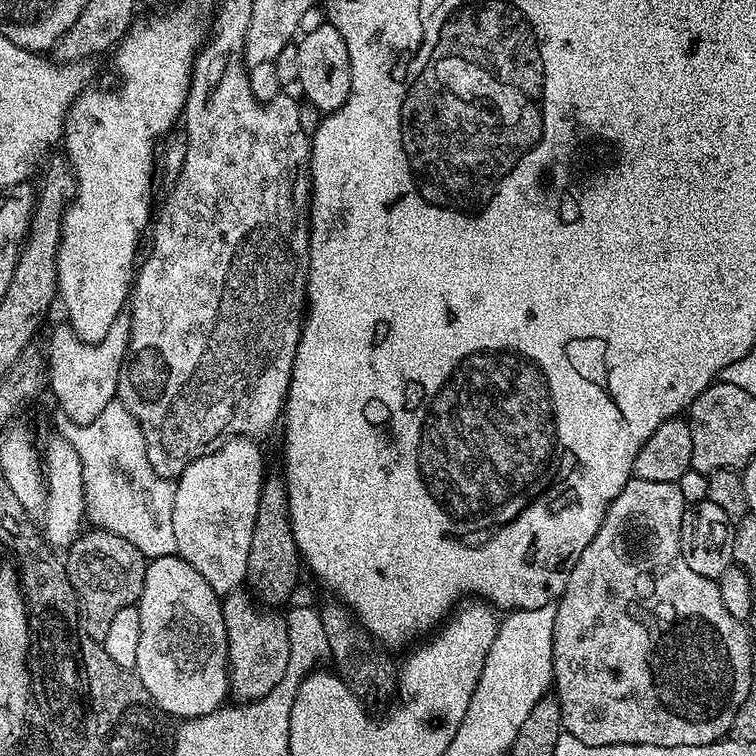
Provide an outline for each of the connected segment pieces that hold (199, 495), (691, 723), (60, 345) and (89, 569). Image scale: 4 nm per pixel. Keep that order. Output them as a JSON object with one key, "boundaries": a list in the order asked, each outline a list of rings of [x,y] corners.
{"boundaries":[[[[228,438],[219,446],[206,453],[205,456],[199,456],[196,460],[192,460],[186,466],[186,470],[182,470],[182,474],[175,477],[175,494],[173,508],[174,535],[177,543],[177,553],[183,560],[190,562],[190,566],[194,566],[194,570],[198,570],[198,574],[202,574],[202,578],[206,578],[206,582],[210,582],[210,586],[217,594],[227,594],[235,592],[245,583],[248,575],[248,559],[250,558],[250,538],[254,534],[254,522],[258,518],[258,498],[260,491],[264,485],[264,477],[266,469],[264,469],[264,456],[260,453],[260,448],[255,439],[252,438]]],[[[631,479],[628,485],[621,490],[616,498],[608,503],[608,509],[604,512],[602,522],[598,526],[598,532],[594,534],[594,538],[590,538],[590,546],[586,546],[586,550],[582,550],[582,558],[578,558],[578,562],[574,566],[574,570],[570,570],[570,578],[566,582],[566,590],[559,598],[556,604],[556,617],[554,618],[554,650],[552,651],[552,679],[554,681],[554,695],[560,702],[560,723],[563,731],[574,734],[574,738],[578,738],[578,742],[586,742],[586,746],[610,746],[611,744],[649,744],[650,746],[702,746],[703,744],[713,744],[716,740],[723,740],[731,733],[732,723],[734,722],[734,714],[738,714],[738,706],[742,706],[742,702],[746,702],[746,694],[750,690],[750,686],[754,683],[752,676],[752,640],[748,637],[745,621],[734,618],[726,610],[725,603],[722,602],[722,595],[719,594],[719,586],[717,581],[710,578],[702,578],[702,574],[697,574],[695,570],[690,570],[686,562],[683,560],[682,550],[680,549],[680,515],[676,510],[685,507],[684,499],[682,499],[682,490],[679,483],[671,484],[670,482],[646,482],[645,480]]],[[[122,314],[100,340],[83,340],[67,322],[61,322],[53,330],[52,337],[48,340],[48,348],[46,347],[46,380],[50,388],[52,384],[58,408],[74,423],[90,423],[109,403],[116,400],[118,378],[124,365],[131,329],[131,319]]],[[[101,530],[88,531],[77,536],[67,549],[66,567],[77,594],[79,630],[90,639],[103,642],[118,610],[131,608],[139,601],[142,586],[146,582],[148,560],[138,547],[118,534]]]]}

